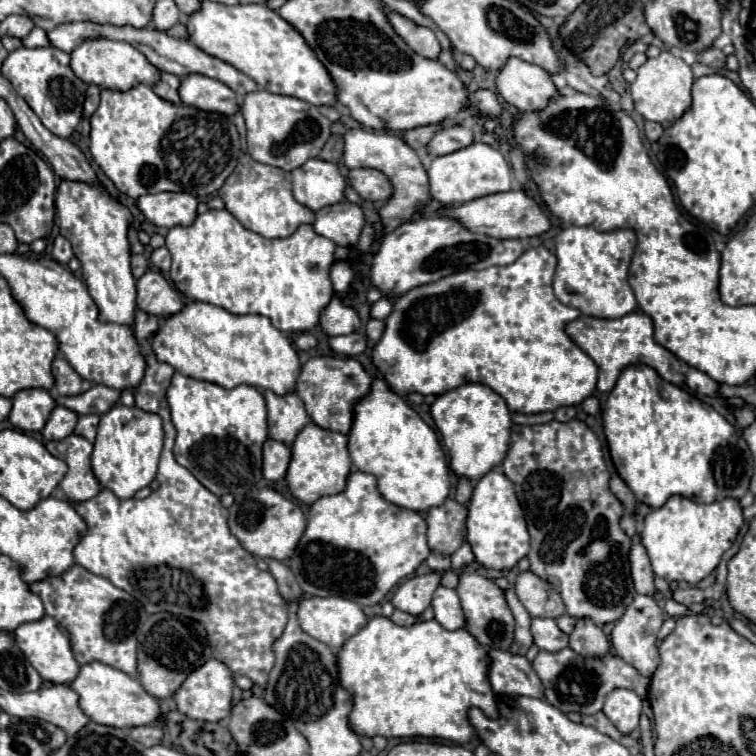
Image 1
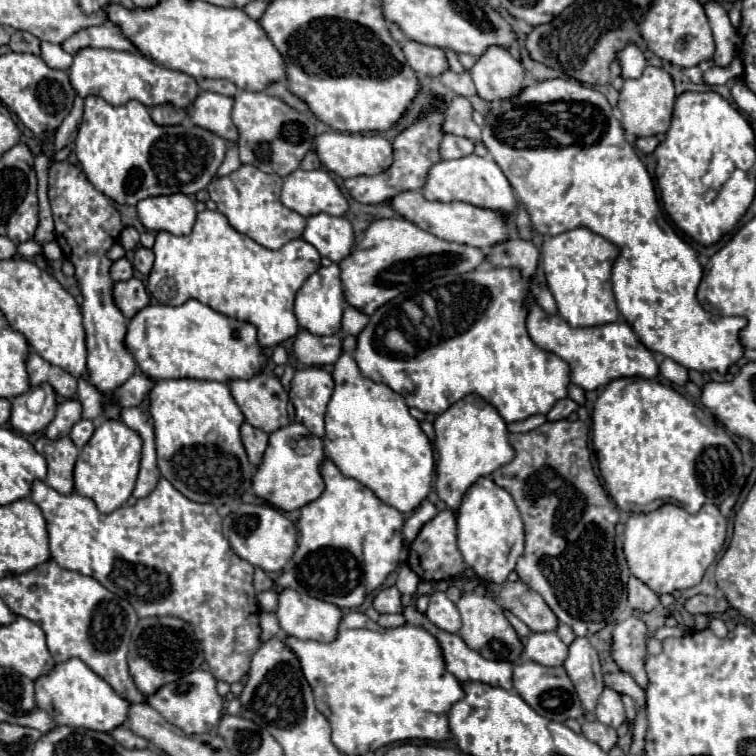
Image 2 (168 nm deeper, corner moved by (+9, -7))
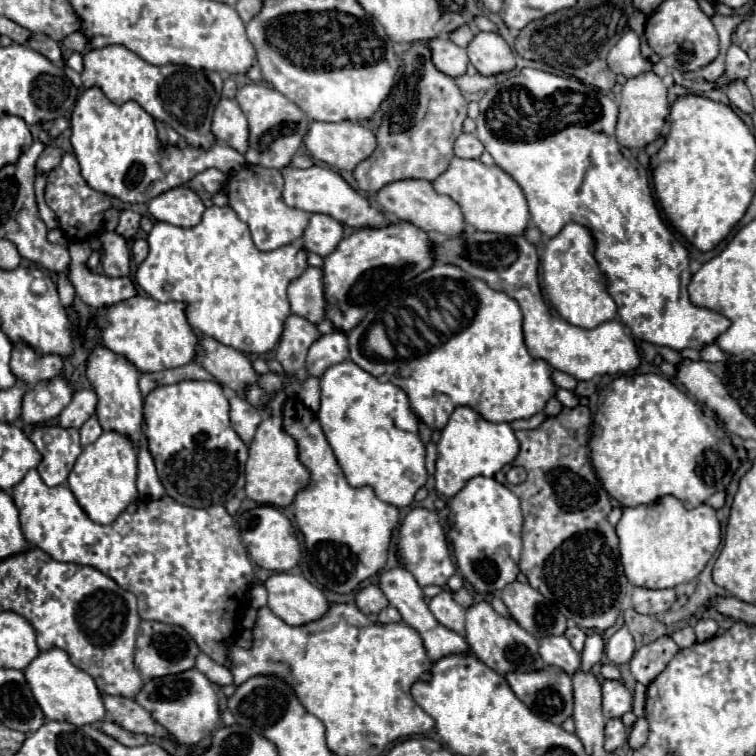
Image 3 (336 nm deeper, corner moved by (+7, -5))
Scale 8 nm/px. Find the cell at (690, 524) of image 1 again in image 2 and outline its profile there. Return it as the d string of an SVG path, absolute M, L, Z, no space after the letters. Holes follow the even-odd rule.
M663 504L647 514L633 514L625 524L623 552L635 578L653 592L687 590L701 582L705 570L717 558L725 544L727 520L715 504L705 504L697 514L685 512L681 506Z

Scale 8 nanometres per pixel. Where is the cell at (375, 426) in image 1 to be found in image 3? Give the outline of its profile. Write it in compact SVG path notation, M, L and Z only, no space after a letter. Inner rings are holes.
M353 360L339 362L325 370L321 376L321 408L317 412L321 428L333 454L351 486L371 486L383 502L397 508L409 506L415 500L415 492L427 482L425 468L425 444L419 438L417 414L411 408L407 394L391 382L379 382L373 374L365 372Z

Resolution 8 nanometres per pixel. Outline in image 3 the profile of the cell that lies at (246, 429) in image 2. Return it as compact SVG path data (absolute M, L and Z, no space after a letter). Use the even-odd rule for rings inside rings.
M229 394L229 404L231 404L231 426L235 428L239 438L249 446L253 442L255 430L263 422L263 414L259 408L251 406L237 394Z

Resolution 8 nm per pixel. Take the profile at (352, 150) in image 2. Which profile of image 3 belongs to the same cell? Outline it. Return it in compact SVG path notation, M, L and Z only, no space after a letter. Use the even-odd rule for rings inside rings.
M311 122L307 138L305 138L305 146L315 160L321 160L329 166L351 172L355 170L359 162L367 160L375 152L377 138L369 128L357 122L337 122L337 124L335 122Z

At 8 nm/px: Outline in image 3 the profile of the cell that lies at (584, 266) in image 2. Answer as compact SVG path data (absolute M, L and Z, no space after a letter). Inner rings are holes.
M571 222L555 238L551 238L540 257L539 269L550 306L569 324L589 330L615 318L617 306L607 292L605 278L595 260L595 240L587 226Z

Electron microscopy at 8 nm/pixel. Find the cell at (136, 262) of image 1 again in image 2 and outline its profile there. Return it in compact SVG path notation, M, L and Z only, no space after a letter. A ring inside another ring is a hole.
M127 258L115 260L115 262L111 264L111 278L113 278L115 282L119 282L119 280L129 280L129 278L133 278L133 266L131 266L131 262L129 262Z

